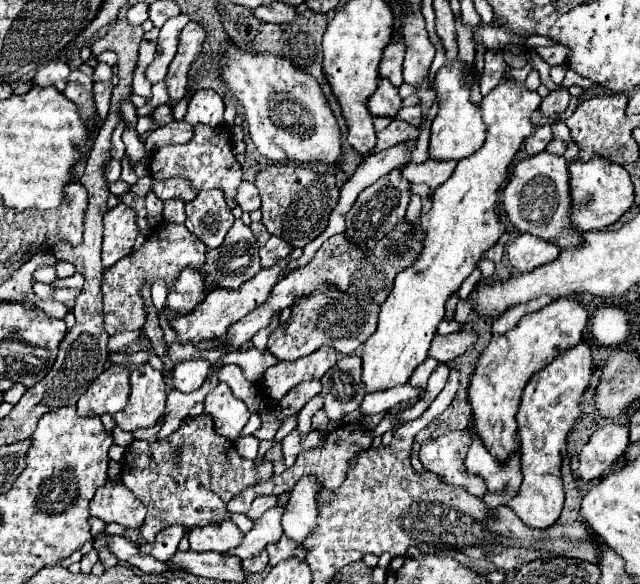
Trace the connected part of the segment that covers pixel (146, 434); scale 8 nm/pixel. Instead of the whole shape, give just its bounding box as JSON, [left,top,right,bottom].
[134,366,222,442]

